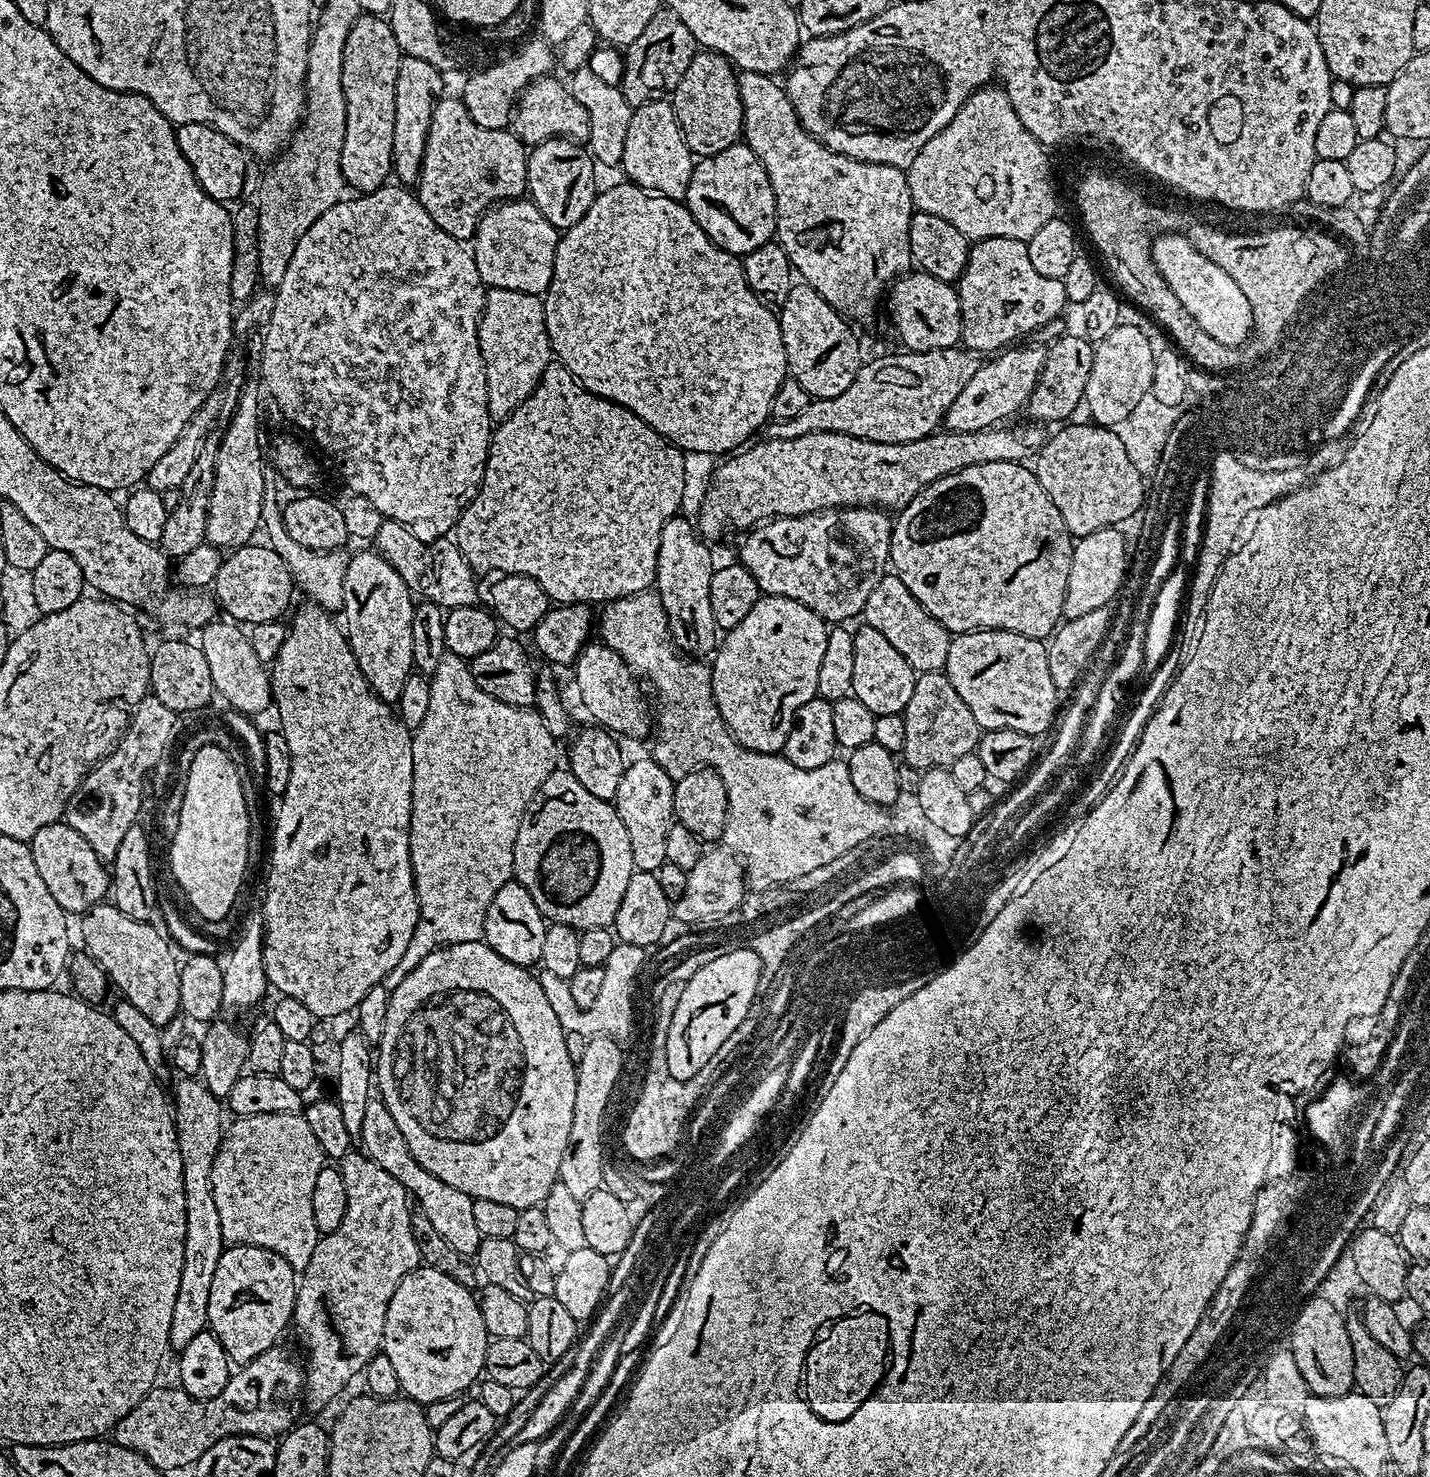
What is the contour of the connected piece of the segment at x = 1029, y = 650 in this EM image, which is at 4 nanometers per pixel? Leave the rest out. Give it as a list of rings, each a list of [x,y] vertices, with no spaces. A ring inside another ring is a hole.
[[[995,630],[953,635],[943,671],[958,690],[958,698],[970,706],[970,714],[974,714],[974,722],[982,730],[1018,730],[1040,738],[1057,719],[1058,693],[1050,679],[1048,650],[1034,638]]]

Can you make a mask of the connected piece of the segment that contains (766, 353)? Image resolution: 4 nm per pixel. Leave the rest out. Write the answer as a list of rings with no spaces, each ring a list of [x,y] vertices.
[[[623,183],[616,184],[605,192],[603,189],[587,215],[573,228],[567,229],[561,235],[560,243],[556,245],[554,274],[548,291],[542,296],[546,330],[555,359],[569,368],[577,380],[595,396],[613,400],[615,404],[621,404],[638,414],[658,435],[664,436],[685,453],[701,452],[704,456],[721,455],[720,457],[735,453],[753,439],[751,436],[760,427],[761,431],[769,423],[774,394],[778,394],[778,386],[782,386],[782,382],[789,375],[788,355],[782,342],[777,313],[764,301],[759,300],[754,290],[750,290],[741,257],[732,256],[719,248],[702,230],[702,226],[692,214],[691,207],[668,196],[653,194],[634,183]]]

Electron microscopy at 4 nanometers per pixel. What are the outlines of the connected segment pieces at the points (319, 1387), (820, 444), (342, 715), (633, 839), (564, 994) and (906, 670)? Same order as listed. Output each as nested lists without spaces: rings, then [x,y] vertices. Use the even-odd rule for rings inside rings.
[[[353,1150],[344,1155],[339,1160],[338,1167],[342,1174],[342,1182],[346,1182],[346,1218],[342,1218],[342,1226],[338,1226],[338,1230],[323,1233],[318,1246],[314,1246],[314,1254],[310,1258],[310,1262],[299,1273],[296,1285],[296,1305],[292,1311],[291,1327],[296,1328],[296,1336],[300,1339],[301,1346],[308,1351],[308,1360],[306,1359],[306,1371],[304,1373],[304,1404],[307,1411],[309,1408],[312,1412],[322,1411],[355,1376],[357,1379],[363,1373],[368,1363],[381,1351],[384,1342],[384,1327],[386,1326],[386,1310],[390,1306],[390,1298],[394,1298],[394,1290],[398,1290],[398,1282],[402,1282],[402,1278],[406,1278],[406,1274],[410,1274],[415,1268],[421,1267],[422,1264],[418,1245],[414,1242],[414,1233],[411,1229],[414,1204],[408,1192],[402,1186],[402,1182],[398,1182],[398,1178],[394,1178],[394,1174],[382,1170],[382,1166],[378,1166],[378,1162],[374,1162],[360,1150]]]
[[[993,426],[973,432],[937,430],[930,436],[912,440],[908,444],[879,444],[833,432],[802,434],[802,438],[785,440],[764,438],[761,444],[753,443],[729,455],[723,461],[725,464],[713,474],[712,485],[700,508],[698,531],[705,541],[713,542],[732,527],[751,530],[769,520],[775,520],[777,516],[805,516],[824,512],[827,508],[879,506],[885,510],[899,510],[907,506],[926,486],[966,466],[978,466],[982,462],[1027,461],[1027,456],[1033,455],[1027,434],[1020,428],[1004,427],[1008,426]]]
[[[304,602],[300,609],[295,609],[296,617],[293,618],[292,624],[288,628],[288,637],[282,642],[282,646],[278,650],[276,659],[270,668],[272,678],[272,699],[274,701],[274,712],[280,715],[279,731],[284,733],[286,743],[290,746],[290,758],[292,765],[290,766],[290,782],[286,786],[283,796],[279,797],[278,804],[280,809],[276,812],[276,829],[272,832],[272,861],[268,864],[268,889],[264,892],[264,909],[262,915],[264,917],[264,965],[266,966],[266,974],[268,975],[268,983],[273,989],[277,988],[280,996],[289,996],[290,998],[298,998],[298,1002],[305,1004],[318,1018],[324,1016],[340,1016],[343,1012],[351,1013],[357,1004],[362,1002],[364,995],[375,986],[382,984],[388,972],[394,970],[394,966],[398,966],[402,954],[406,954],[406,946],[410,946],[413,939],[414,930],[422,920],[422,900],[418,895],[418,885],[416,879],[412,877],[412,869],[414,867],[414,840],[410,835],[410,829],[414,824],[414,805],[412,802],[412,779],[414,778],[414,758],[412,757],[412,737],[413,733],[406,725],[400,721],[397,709],[391,704],[387,704],[382,698],[378,698],[378,694],[368,685],[368,679],[364,676],[358,664],[358,658],[354,654],[354,650],[348,644],[348,637],[345,629],[336,625],[337,618],[331,611],[320,608],[316,603]]]
[[[659,759],[636,760],[625,767],[622,782],[614,801],[618,818],[630,834],[632,866],[637,872],[659,872],[667,861],[666,834],[670,834],[674,823],[674,781],[671,772],[661,766]]]
[[[617,942],[614,954],[603,964],[606,978],[602,981],[602,991],[598,994],[598,1002],[591,1009],[582,1009],[571,996],[569,984],[559,978],[558,974],[541,969],[537,980],[542,986],[546,1000],[553,1008],[555,1017],[565,1033],[574,1033],[589,1037],[590,1035],[607,1034],[613,1038],[625,1038],[632,1032],[632,995],[636,992],[636,980],[648,956],[647,951],[639,944]]]
[[[861,623],[860,629],[852,632],[854,638],[854,678],[852,679],[852,695],[858,698],[858,702],[863,702],[867,708],[877,716],[882,714],[901,714],[904,707],[910,702],[910,694],[914,694],[917,673],[886,642],[886,637],[878,634],[874,626]]]

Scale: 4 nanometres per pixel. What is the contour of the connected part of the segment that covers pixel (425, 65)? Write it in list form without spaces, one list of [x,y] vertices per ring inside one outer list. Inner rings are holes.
[[[404,56],[398,66],[398,86],[396,87],[396,98],[394,108],[394,150],[392,151],[392,167],[394,176],[401,185],[412,186],[419,181],[420,167],[426,154],[426,138],[430,130],[432,115],[436,109],[437,100],[441,99],[444,88],[444,80],[441,69],[436,68],[430,62],[424,62],[422,58]]]

